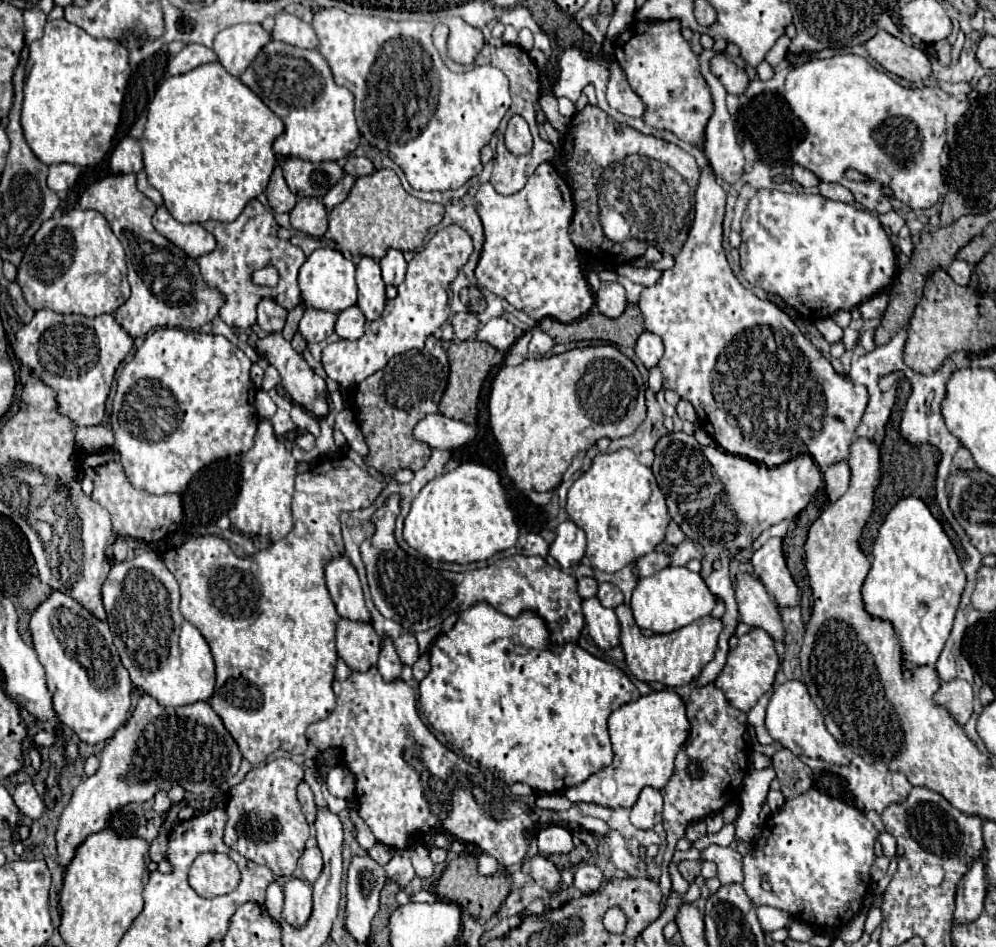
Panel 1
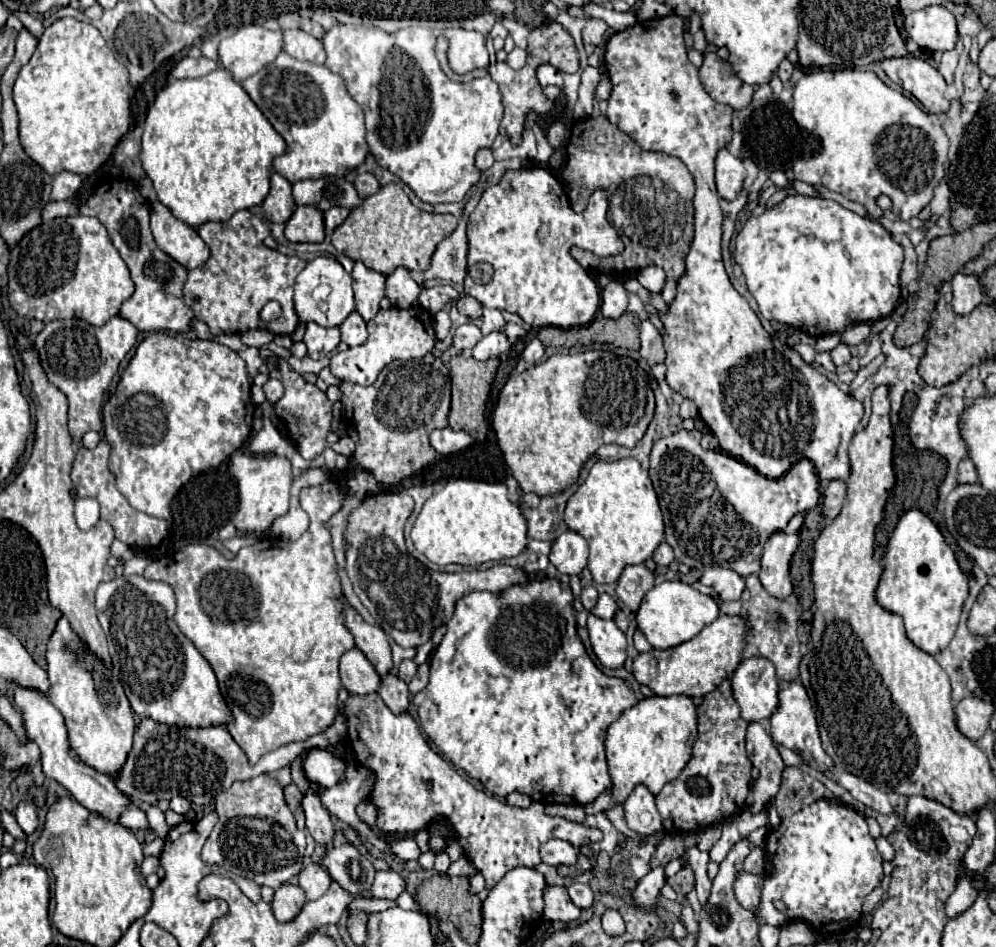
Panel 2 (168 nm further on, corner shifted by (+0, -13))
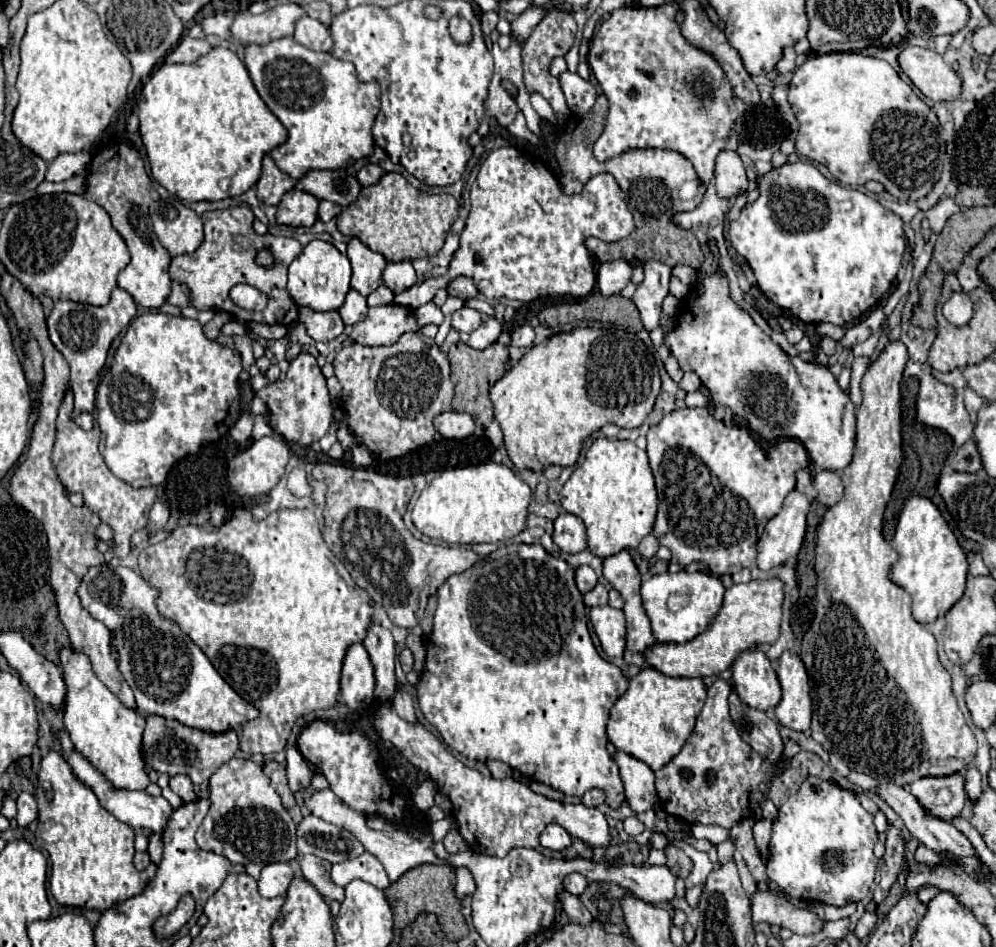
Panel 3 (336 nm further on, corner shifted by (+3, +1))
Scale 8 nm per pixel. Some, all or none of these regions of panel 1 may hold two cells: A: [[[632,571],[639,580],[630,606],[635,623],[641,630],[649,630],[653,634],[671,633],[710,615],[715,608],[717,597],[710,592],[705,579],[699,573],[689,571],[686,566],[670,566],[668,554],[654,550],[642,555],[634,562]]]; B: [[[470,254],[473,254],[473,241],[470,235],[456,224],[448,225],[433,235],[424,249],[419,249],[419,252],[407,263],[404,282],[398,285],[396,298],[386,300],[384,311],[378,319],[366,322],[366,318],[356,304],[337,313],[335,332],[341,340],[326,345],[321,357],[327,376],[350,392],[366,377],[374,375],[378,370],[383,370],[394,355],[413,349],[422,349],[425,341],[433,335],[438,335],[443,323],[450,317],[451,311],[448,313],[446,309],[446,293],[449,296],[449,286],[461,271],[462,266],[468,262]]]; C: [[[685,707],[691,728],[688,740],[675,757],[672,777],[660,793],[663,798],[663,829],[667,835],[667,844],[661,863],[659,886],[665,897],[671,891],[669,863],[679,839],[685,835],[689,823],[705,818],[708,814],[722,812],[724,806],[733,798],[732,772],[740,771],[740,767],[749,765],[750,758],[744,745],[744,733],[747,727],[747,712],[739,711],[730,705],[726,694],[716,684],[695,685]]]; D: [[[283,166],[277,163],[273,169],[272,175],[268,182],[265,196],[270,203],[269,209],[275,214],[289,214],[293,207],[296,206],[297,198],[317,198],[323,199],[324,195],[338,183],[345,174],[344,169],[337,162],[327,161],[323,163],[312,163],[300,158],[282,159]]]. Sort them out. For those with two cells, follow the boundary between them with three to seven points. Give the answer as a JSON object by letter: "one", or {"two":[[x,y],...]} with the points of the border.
{"A":{"two":[[669,566],[643,576],[639,580]]},"B":{"two":[[366,322],[363,333],[358,338],[341,339]]},"C":"one","D":{"two":[[281,167],[286,185],[298,196]]}}

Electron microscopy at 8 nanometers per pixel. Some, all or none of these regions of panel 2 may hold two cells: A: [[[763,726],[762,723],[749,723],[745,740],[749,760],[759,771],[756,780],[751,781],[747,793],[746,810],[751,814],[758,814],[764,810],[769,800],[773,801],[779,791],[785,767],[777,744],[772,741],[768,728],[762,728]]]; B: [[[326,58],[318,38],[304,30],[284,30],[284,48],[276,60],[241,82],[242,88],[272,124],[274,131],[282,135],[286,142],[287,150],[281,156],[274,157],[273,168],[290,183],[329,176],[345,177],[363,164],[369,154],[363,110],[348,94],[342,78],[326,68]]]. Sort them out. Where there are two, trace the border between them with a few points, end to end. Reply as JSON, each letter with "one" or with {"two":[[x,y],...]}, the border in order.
{"A":"one","B":{"two":[[282,51],[289,53],[296,59],[324,65]]}}

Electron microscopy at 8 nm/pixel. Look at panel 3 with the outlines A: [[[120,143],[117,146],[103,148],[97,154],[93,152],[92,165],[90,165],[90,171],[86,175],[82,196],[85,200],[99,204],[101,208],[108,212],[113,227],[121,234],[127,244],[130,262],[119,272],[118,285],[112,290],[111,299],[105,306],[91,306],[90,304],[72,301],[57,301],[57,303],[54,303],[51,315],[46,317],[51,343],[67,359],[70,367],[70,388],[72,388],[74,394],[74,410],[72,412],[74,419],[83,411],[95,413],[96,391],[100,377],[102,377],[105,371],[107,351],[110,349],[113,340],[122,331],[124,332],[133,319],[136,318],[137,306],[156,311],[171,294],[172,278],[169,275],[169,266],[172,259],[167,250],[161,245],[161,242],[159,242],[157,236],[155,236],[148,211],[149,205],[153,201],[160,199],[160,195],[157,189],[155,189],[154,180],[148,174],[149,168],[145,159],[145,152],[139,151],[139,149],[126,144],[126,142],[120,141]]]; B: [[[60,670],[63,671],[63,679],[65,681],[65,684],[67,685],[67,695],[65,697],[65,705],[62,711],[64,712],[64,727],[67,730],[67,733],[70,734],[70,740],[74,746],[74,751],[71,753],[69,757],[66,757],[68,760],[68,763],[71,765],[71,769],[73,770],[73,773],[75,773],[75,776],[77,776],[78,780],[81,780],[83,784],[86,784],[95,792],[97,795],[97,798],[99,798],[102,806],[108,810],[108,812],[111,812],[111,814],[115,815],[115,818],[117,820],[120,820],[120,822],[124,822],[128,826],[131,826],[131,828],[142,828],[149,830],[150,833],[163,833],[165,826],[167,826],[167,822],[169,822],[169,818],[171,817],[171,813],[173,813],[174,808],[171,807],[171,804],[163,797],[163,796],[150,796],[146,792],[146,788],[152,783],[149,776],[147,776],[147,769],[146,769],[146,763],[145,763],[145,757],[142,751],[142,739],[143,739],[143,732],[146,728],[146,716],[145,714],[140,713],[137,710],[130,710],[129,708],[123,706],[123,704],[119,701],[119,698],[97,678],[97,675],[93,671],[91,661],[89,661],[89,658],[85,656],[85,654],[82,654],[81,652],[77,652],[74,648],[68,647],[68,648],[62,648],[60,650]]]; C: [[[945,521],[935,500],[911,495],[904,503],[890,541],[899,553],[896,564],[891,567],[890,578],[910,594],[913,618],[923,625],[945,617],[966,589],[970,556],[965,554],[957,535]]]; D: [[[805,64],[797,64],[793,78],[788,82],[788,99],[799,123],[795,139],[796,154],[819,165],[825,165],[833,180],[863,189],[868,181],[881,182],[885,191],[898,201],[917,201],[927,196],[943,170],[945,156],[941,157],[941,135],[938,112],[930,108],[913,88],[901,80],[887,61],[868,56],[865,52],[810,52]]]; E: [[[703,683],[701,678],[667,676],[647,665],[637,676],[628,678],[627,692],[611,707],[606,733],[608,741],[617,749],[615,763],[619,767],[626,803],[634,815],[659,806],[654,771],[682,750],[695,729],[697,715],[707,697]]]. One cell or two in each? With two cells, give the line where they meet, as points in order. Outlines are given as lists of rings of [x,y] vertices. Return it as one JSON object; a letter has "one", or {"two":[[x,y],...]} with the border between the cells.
{"A":{"two":[[117,285],[124,289],[138,304]]},"B":{"two":[[73,751],[82,755],[116,789],[143,791]]},"C":"one","D":"one","E":{"two":[[617,750],[625,751],[641,759],[654,770]]}}

